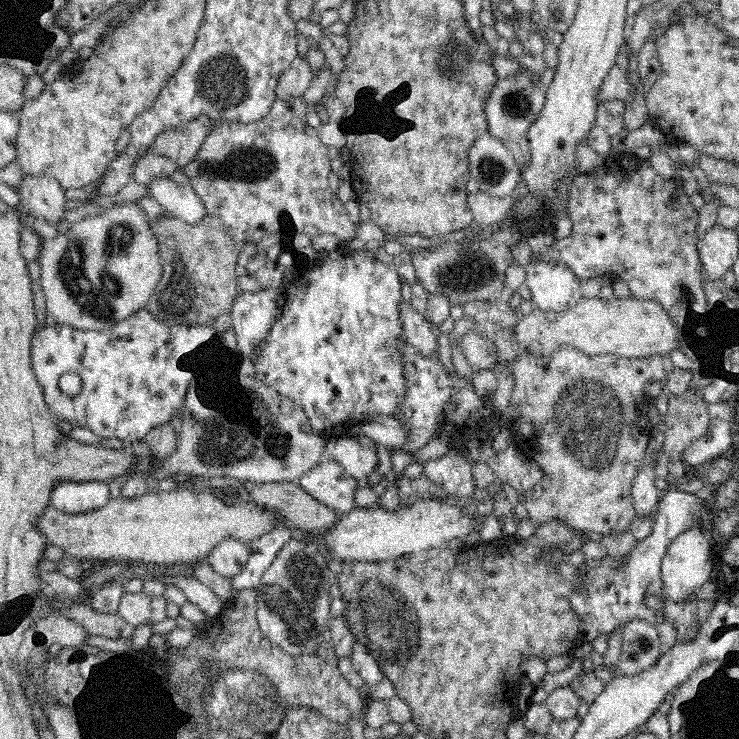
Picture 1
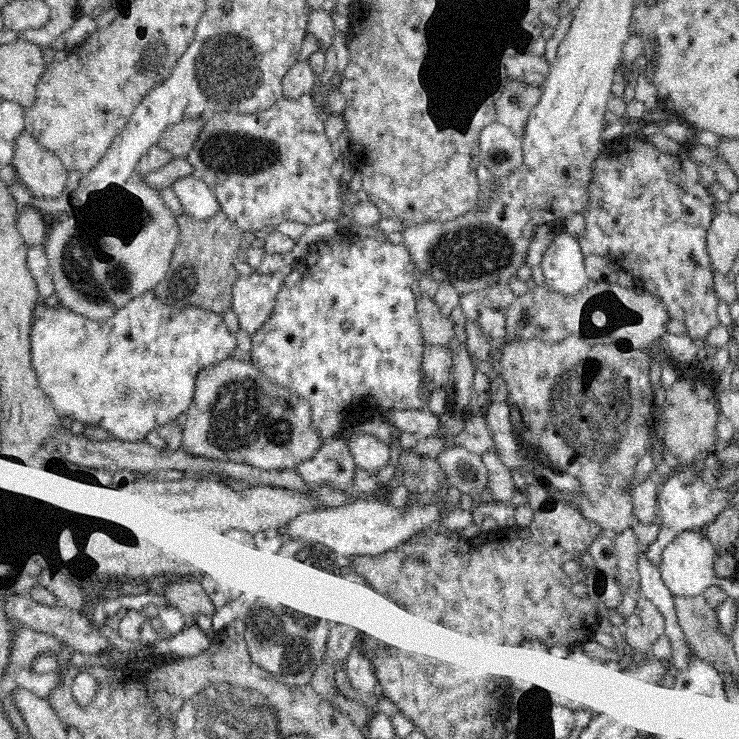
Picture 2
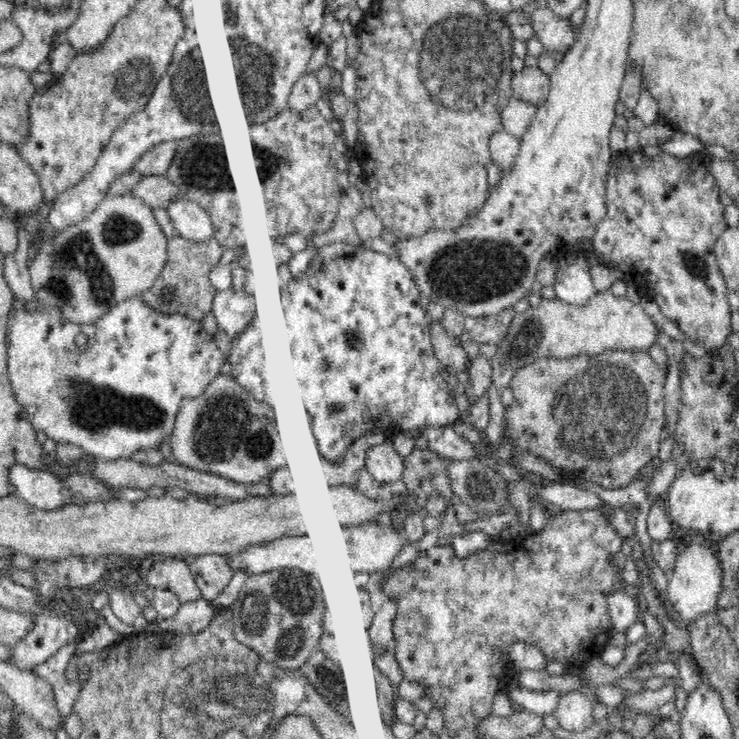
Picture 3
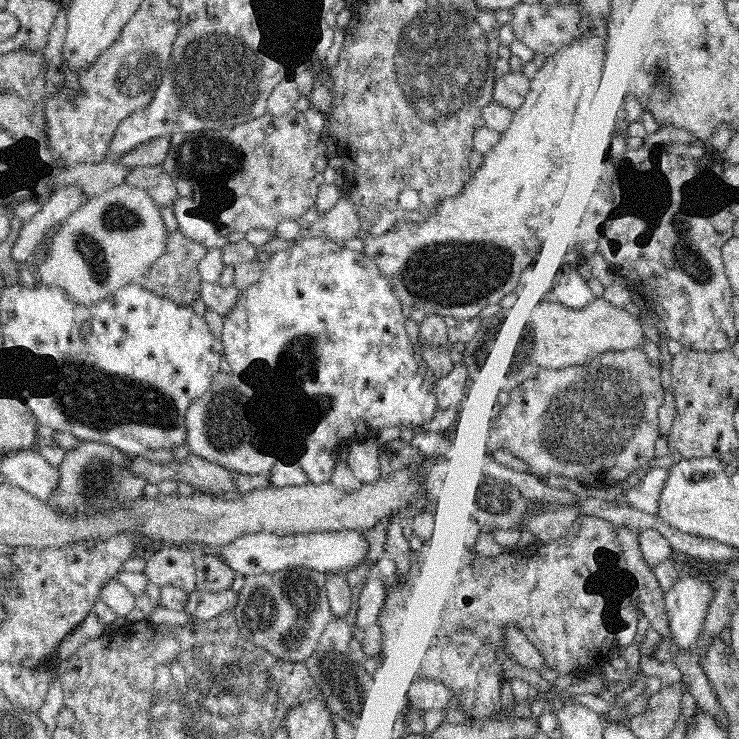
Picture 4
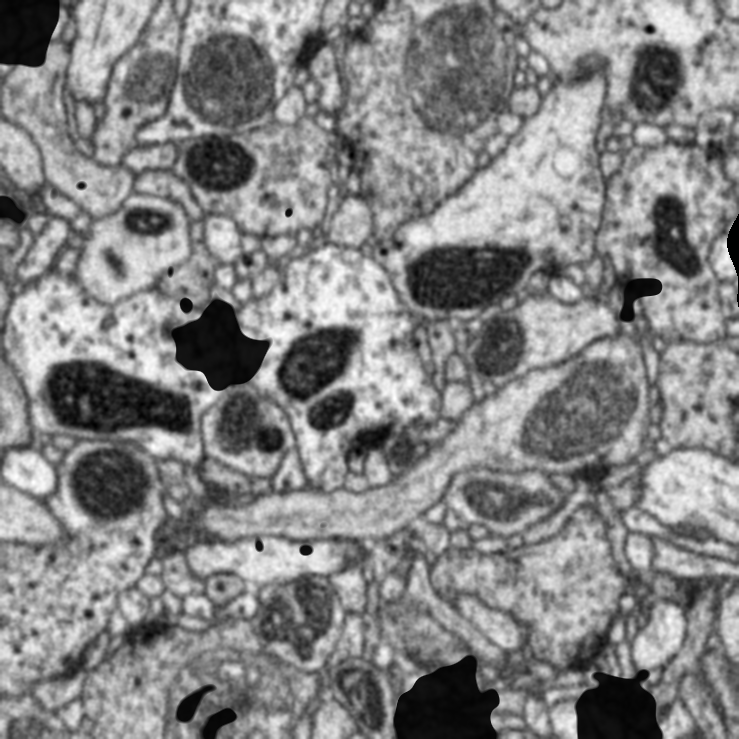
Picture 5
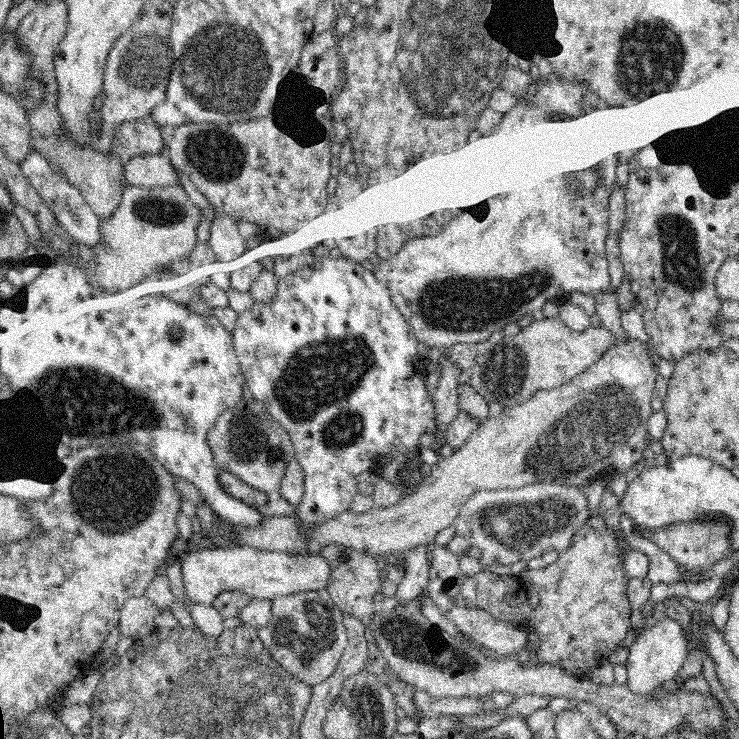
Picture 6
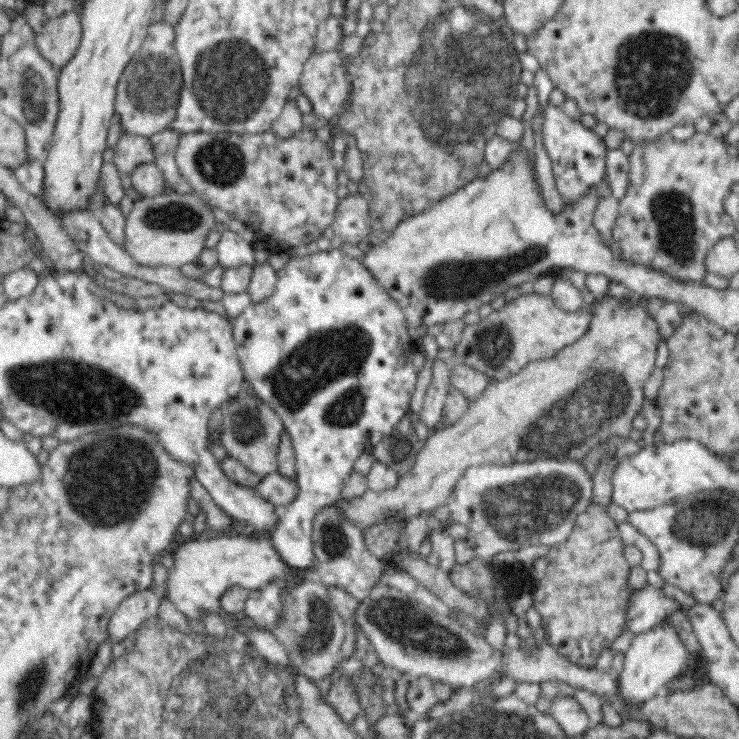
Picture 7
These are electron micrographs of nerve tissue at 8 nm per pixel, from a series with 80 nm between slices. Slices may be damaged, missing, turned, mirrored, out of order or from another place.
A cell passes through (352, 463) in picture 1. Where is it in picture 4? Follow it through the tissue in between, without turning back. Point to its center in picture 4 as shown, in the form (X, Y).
(364, 457)

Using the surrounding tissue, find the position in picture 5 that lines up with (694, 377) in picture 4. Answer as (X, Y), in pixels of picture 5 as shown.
(683, 373)

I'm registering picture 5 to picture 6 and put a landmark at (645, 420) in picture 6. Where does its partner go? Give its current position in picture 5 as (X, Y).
(639, 403)

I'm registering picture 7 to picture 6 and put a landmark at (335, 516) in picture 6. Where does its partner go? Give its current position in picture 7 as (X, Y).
(329, 498)

